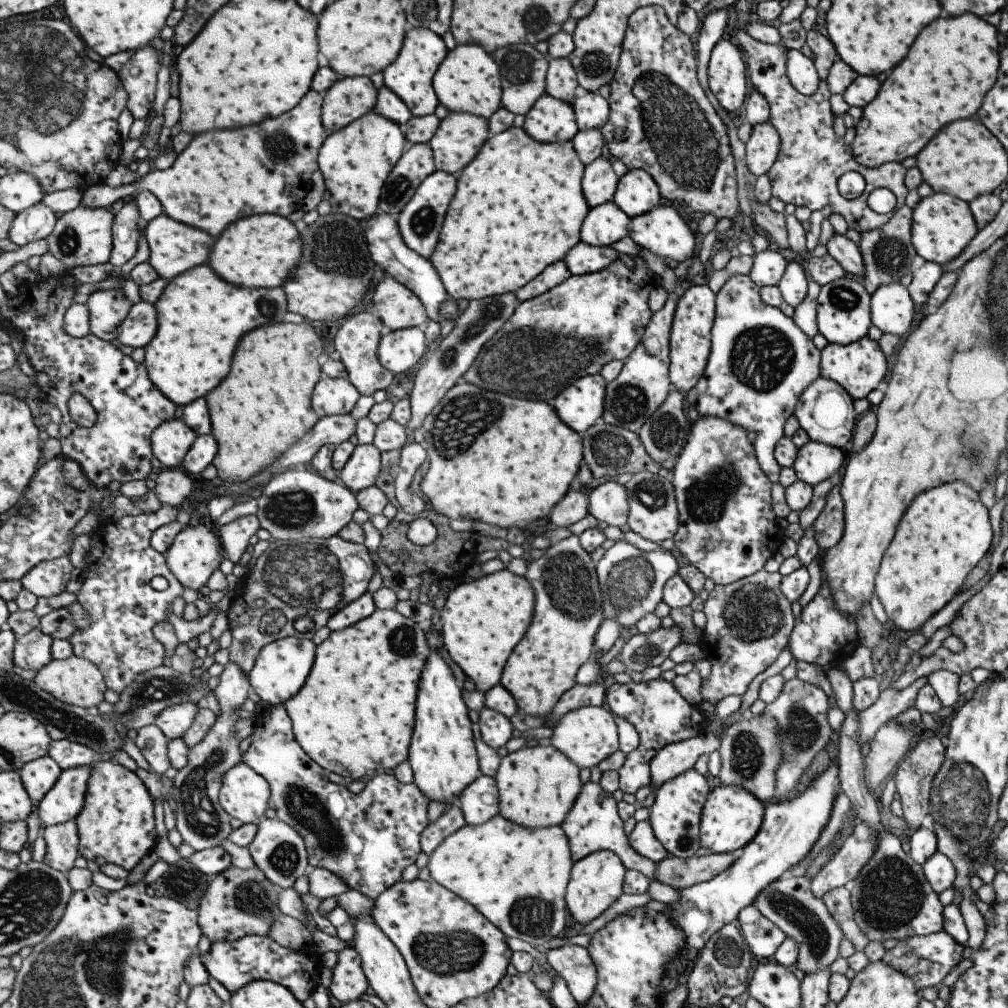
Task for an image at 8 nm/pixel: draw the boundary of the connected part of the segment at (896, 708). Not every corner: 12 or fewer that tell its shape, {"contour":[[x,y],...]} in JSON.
{"contour":[[927,677],[903,690],[888,686],[858,714],[858,741],[871,741],[884,722],[913,707]]}

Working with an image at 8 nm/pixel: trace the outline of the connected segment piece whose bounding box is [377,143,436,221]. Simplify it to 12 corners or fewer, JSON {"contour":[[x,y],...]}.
{"contour":[[409,144],[383,181],[377,212],[397,215],[435,170],[428,144]]}

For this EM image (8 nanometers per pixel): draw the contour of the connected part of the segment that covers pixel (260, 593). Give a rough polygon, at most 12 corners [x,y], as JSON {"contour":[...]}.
{"contour":[[276,540],[233,590],[231,661],[326,626],[373,576],[364,545]]}

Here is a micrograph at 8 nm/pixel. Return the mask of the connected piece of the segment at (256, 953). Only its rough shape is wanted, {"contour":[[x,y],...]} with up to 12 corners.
{"contour":[[268,936],[211,944],[209,974],[232,993],[271,981],[303,1002],[321,954]]}

